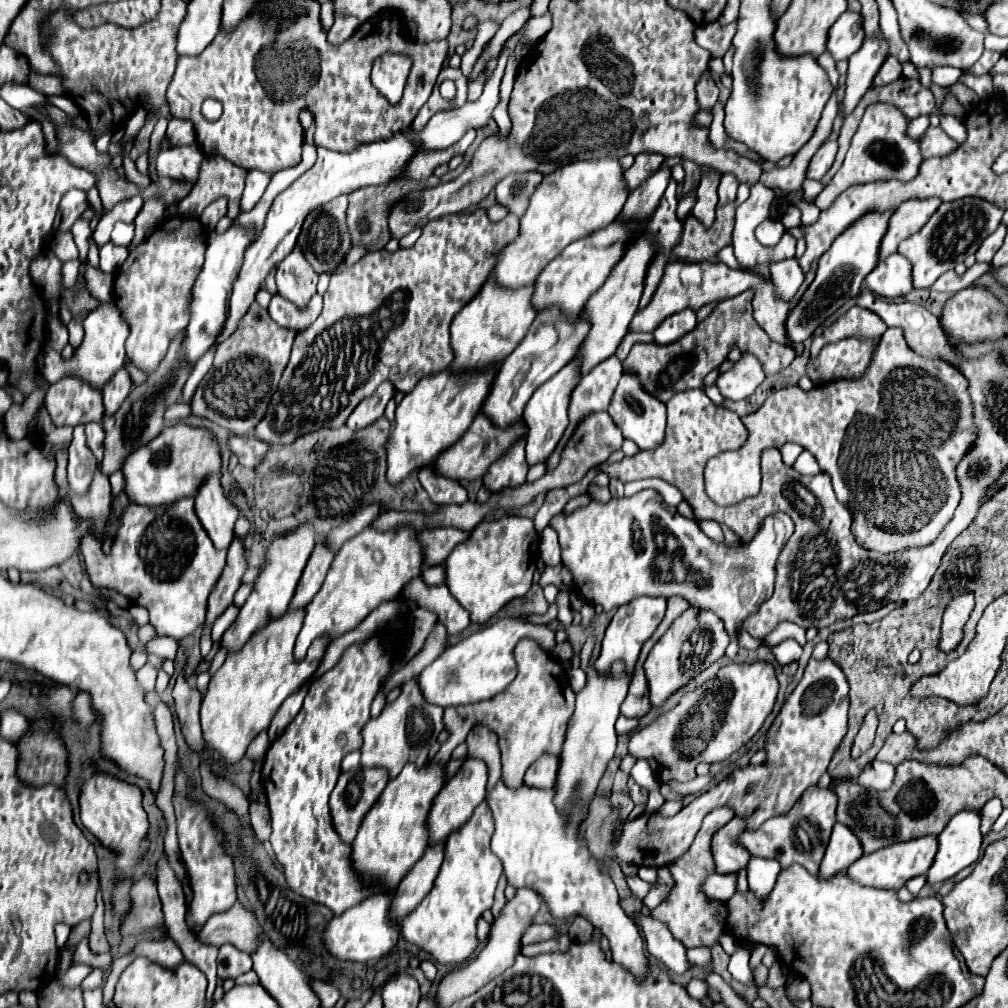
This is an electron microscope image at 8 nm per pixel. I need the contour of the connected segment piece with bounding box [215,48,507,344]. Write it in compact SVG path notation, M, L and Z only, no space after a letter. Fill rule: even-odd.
M507 48L501 50L499 64L493 72L493 78L485 84L485 90L483 90L483 94L477 102L467 102L463 108L451 108L451 110L445 110L445 112L437 112L421 132L399 130L387 140L361 144L359 148L355 148L353 152L347 152L347 154L333 152L333 150L327 150L327 148L319 148L319 156L317 156L317 162L313 164L313 168L309 168L301 178L297 178L287 190L283 190L273 200L259 238L247 248L243 268L241 268L241 272L239 272L235 284L233 284L233 292L231 292L231 298L229 298L227 322L223 326L223 332L219 334L219 340L215 340L215 344L221 344L227 336L231 336L235 332L235 326L245 316L247 308L253 304L255 294L261 290L265 278L293 250L305 218L315 208L321 208L323 204L331 202L333 198L341 196L341 194L351 194L359 188L389 184L389 182L393 182L395 178L401 176L405 164L415 154L429 152L429 150L445 150L445 148L457 144L465 136L467 130L479 130L479 128L487 126L487 120L491 118L493 108L499 102L499 84L501 84L504 75L504 62L507 62Z

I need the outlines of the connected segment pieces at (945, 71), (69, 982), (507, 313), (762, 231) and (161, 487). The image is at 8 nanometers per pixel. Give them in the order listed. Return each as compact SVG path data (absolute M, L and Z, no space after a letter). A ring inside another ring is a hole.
M937 66L937 68L933 68L933 80L939 86L951 86L951 84L955 84L959 80L959 76L961 76L961 70L953 68L953 66Z
M75 964L75 966L71 966L71 970L67 970L67 972L59 978L59 984L65 984L65 986L73 988L73 986L81 984L81 980L83 980L91 970L93 970L93 966L89 966L89 964Z
M495 276L483 284L479 294L455 316L451 324L451 344L455 350L455 360L451 370L487 370L499 366L509 352L523 340L537 312L531 308L531 286L511 290L497 284Z
M768 218L757 227L755 235L764 246L773 246L780 241L783 232L785 232L785 228L781 221Z
M179 422L175 426L163 428L163 432L151 440L151 444L145 444L127 456L123 464L125 494L129 502L145 506L175 502L185 496L195 496L203 478L209 472L219 472L219 466L221 456L213 434L205 428L191 428Z

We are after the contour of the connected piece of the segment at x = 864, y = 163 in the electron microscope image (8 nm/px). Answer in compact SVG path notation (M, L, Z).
M871 104L851 140L851 148L845 156L843 166L833 176L829 186L817 196L815 206L819 210L829 208L841 192L845 192L849 186L877 182L877 180L913 180L919 172L919 166L923 162L919 152L919 142L907 138L907 118L891 104Z

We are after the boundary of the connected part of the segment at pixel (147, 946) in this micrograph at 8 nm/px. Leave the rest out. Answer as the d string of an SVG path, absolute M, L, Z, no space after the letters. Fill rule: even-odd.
M169 937L164 940L143 941L133 950L133 954L136 957L148 957L152 962L167 968L175 967L185 960L180 948Z

